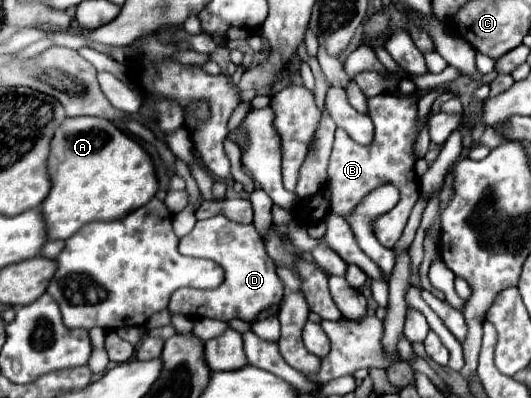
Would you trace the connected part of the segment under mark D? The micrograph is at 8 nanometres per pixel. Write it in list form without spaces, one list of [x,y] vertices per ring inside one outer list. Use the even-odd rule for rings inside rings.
[[[215,215],[211,219],[197,221],[193,231],[179,241],[179,253],[189,257],[211,259],[225,271],[225,279],[217,289],[177,289],[171,295],[169,311],[187,317],[211,317],[219,321],[229,321],[233,317],[253,323],[259,313],[275,307],[281,301],[283,283],[275,273],[275,263],[269,259],[261,237],[253,225],[239,225],[225,215]]]

